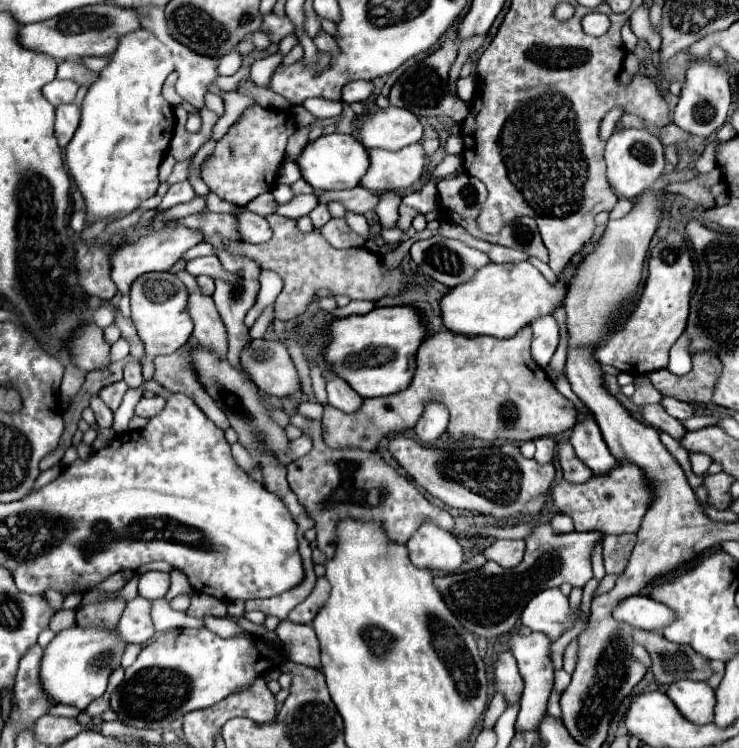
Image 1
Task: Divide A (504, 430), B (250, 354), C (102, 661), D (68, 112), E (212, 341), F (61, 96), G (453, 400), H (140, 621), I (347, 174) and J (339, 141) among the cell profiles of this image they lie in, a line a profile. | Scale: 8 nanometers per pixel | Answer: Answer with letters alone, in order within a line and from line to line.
A G
B
C
D
E
F
H
I J

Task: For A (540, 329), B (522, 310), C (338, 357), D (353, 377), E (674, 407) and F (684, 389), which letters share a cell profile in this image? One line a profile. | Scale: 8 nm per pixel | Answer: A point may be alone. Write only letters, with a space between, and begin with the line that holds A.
A
B
C D
E
F

